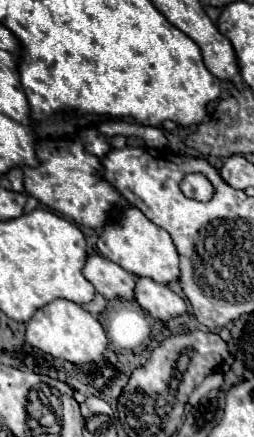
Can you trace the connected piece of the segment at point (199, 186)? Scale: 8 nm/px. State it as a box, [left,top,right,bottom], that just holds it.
[181,174,213,202]

